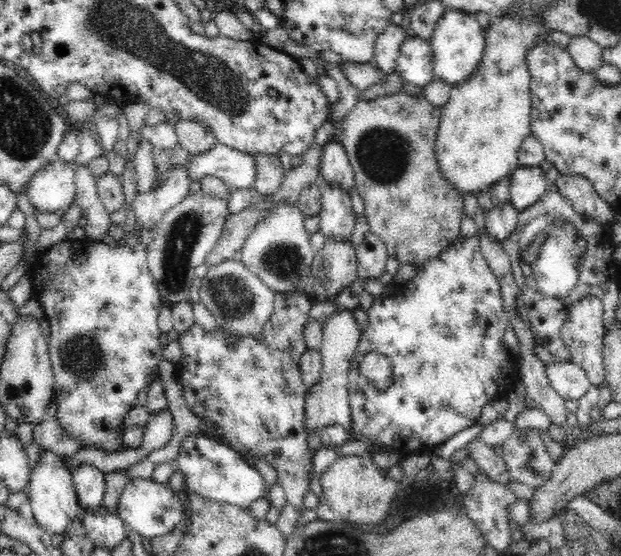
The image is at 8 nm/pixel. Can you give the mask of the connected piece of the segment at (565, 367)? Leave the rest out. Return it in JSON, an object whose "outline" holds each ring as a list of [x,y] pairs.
{"outline":[[[556,360],[545,369],[550,386],[565,400],[581,399],[591,387],[586,373],[573,362]]]}

